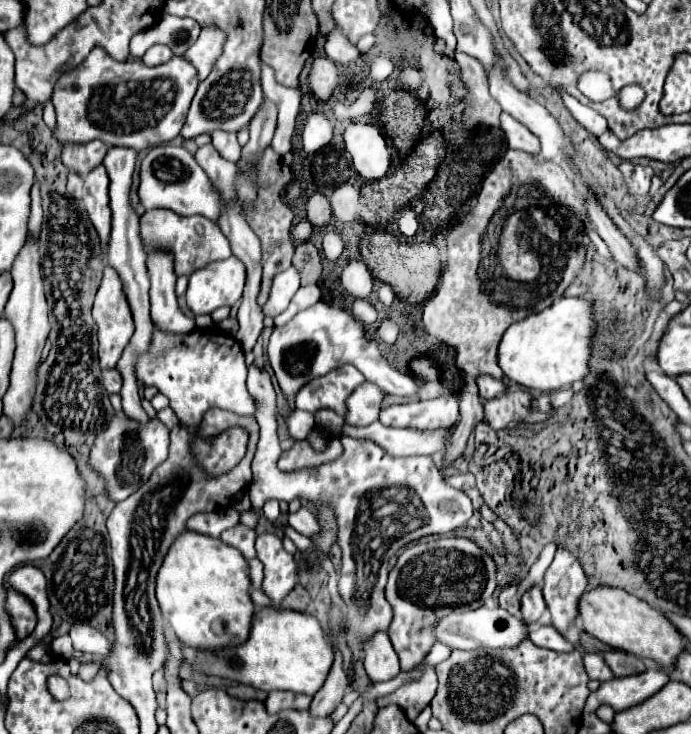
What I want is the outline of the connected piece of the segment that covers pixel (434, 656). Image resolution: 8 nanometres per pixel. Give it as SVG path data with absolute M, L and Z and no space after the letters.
M435 643L433 645L433 649L431 649L431 653L427 655L427 665L437 665L437 663L441 663L441 661L445 661L449 655L451 655L451 647L449 645L445 645L445 643Z

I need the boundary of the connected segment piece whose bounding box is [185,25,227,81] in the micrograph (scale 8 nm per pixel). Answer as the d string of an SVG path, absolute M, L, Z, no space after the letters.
M209 25L201 29L199 39L185 53L185 57L199 69L199 81L207 79L207 75L211 73L215 61L221 57L225 41L227 41L227 33L217 25Z

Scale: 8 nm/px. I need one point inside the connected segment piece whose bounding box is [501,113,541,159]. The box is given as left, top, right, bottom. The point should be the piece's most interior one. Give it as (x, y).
(518, 136)

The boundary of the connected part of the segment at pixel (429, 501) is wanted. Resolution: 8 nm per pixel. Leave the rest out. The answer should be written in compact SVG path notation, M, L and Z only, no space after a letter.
M255 365L249 367L249 377L247 377L247 389L257 401L257 413L255 419L261 427L261 439L257 445L257 453L253 459L253 481L249 485L249 495L251 495L251 505L253 507L263 507L267 499L283 499L283 501L293 501L293 499L305 499L313 505L315 511L321 511L325 505L331 505L335 511L335 521L337 521L337 543L341 547L341 571L339 571L339 595L345 603L345 617L347 617L347 627L345 627L345 639L351 649L351 665L349 665L349 685L353 683L355 675L355 663L363 661L363 641L371 639L379 631L387 631L391 621L393 621L393 609L387 603L383 591L387 583L387 573L389 573L389 559L397 553L399 547L407 545L409 541L415 541L423 535L433 535L433 533L449 533L457 527L467 525L469 517L473 515L473 505L471 499L461 491L451 487L445 479L443 473L437 469L431 457L415 455L415 457L391 457L383 447L369 439L353 439L353 437L341 437L341 443L345 447L343 455L337 461L331 461L327 465L321 465L317 469L305 469L305 471L293 471L293 473L281 473L277 469L277 461L282 449L280 445L275 445L277 439L277 423L275 423L275 391L269 379L269 373L263 369L257 369Z

